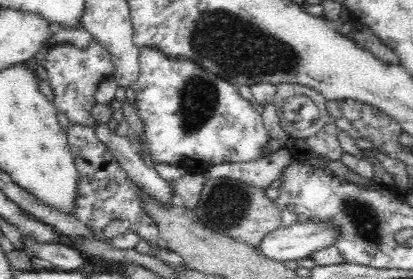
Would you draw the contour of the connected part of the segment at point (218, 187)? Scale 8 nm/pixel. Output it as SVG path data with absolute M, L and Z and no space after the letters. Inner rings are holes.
M209 178L194 209L198 220L207 228L259 248L264 236L282 227L282 214L276 202L267 198L266 190L254 188L229 178Z

